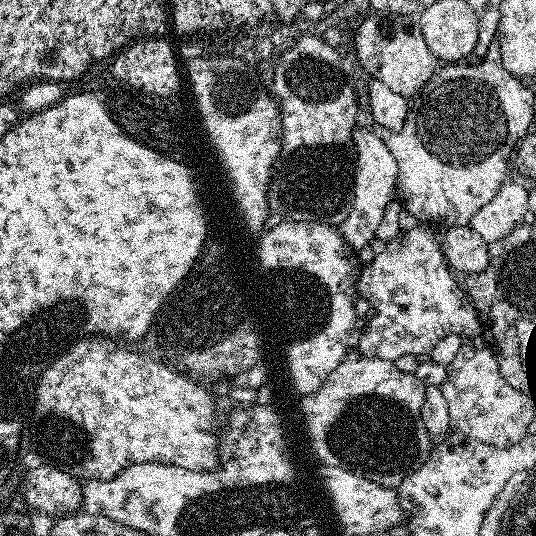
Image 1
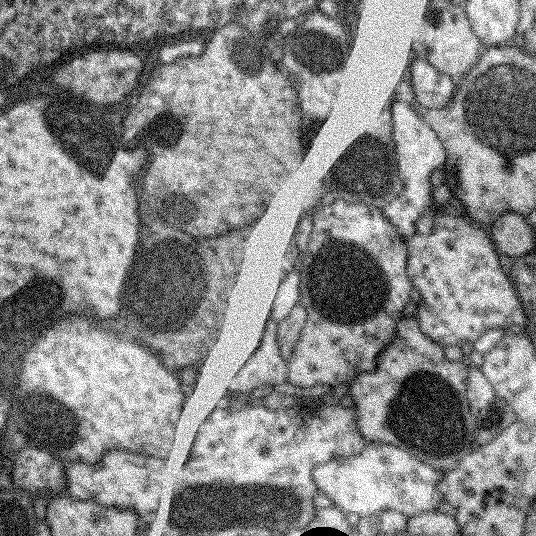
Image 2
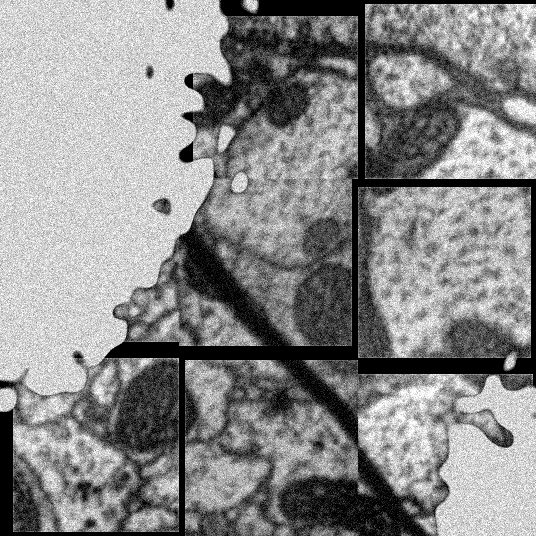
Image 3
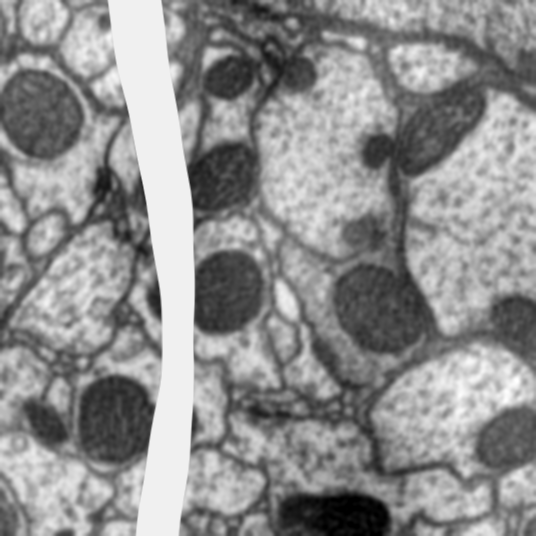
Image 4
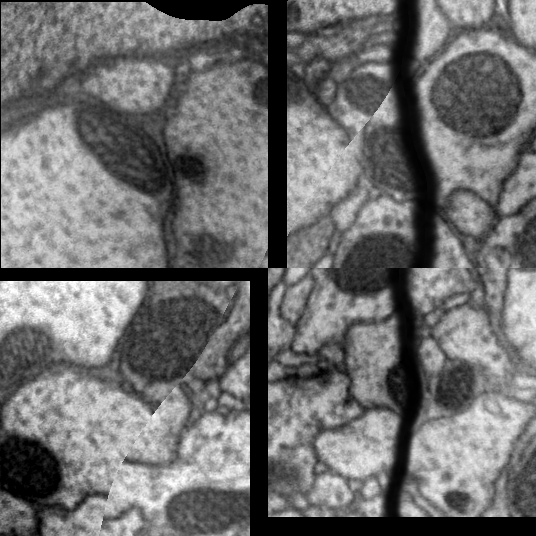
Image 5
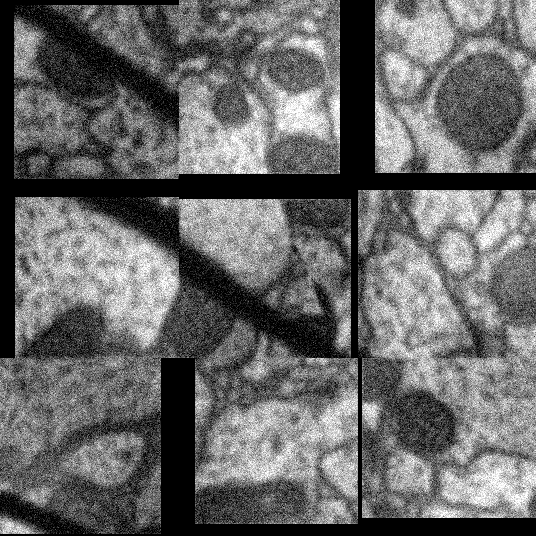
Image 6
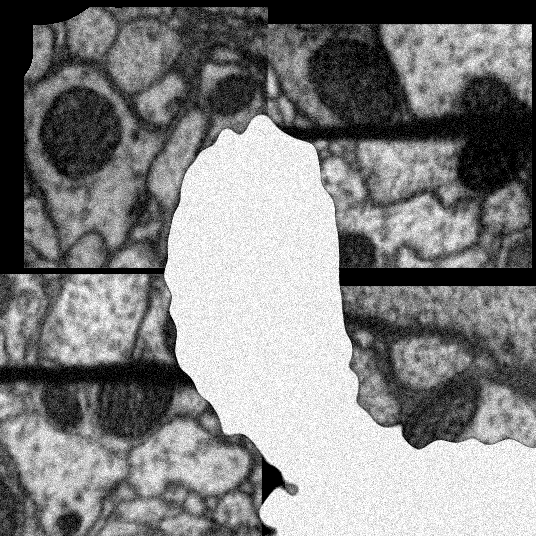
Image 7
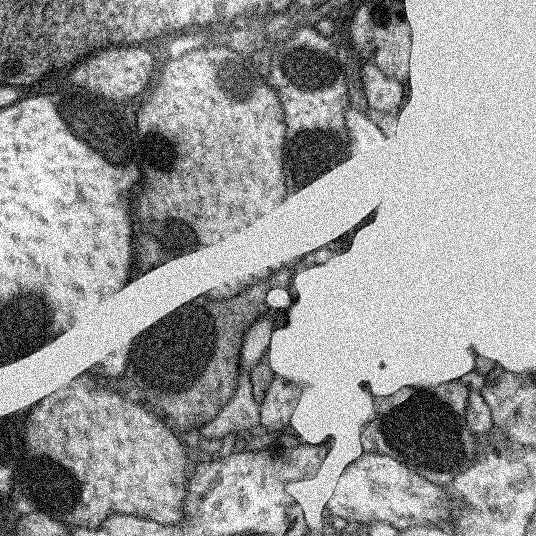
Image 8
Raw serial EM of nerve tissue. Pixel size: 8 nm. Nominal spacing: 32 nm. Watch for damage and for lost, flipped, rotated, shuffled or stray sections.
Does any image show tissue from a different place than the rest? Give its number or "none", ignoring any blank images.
none

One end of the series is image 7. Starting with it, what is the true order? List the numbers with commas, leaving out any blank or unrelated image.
7, 5, 4, 6, 2, 3, 8, 1

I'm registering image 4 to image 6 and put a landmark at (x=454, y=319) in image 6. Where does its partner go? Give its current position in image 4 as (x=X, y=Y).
(x=28, y=302)

